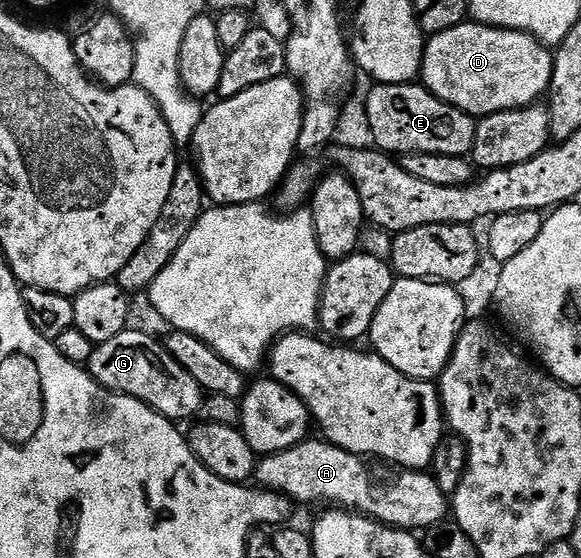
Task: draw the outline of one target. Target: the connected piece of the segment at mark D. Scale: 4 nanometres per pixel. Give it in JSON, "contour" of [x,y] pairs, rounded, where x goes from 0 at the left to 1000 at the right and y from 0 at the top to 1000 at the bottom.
{"contour":[[[804,39],[733,72],[723,143],[750,176],[828,211],[931,181],[952,131],[948,88],[912,59]]]}

